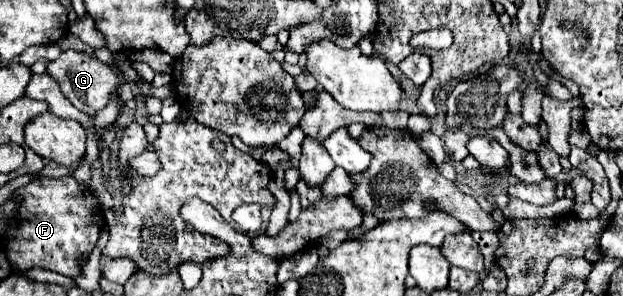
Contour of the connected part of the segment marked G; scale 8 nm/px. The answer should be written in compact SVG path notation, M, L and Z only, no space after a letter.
M64 50L56 60L52 60L48 64L48 74L58 82L60 90L64 92L64 96L84 114L94 116L98 110L106 108L106 104L110 102L112 92L118 88L120 78L118 74L112 70L112 66L100 62L98 58L86 54L86 52L76 52L76 50Z

